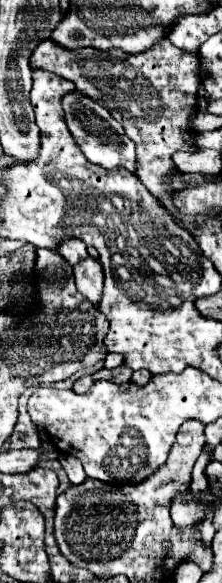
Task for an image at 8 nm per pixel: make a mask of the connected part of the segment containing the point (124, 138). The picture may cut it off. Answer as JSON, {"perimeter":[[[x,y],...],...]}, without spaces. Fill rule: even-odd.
{"perimeter":[[[76,91],[68,93],[62,101],[64,113],[66,113],[66,123],[68,129],[72,131],[76,143],[80,145],[82,153],[86,155],[86,159],[94,165],[100,165],[104,169],[114,169],[114,167],[124,167],[128,169],[132,175],[136,175],[136,151],[134,151],[134,143],[132,139],[128,139],[128,135],[124,133],[124,127],[108,113],[108,109],[104,109],[102,105],[98,105],[96,101],[92,101],[86,95],[80,95]]]}

